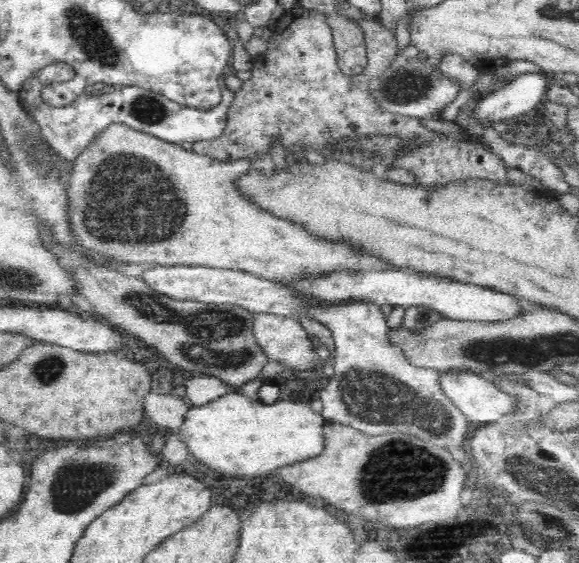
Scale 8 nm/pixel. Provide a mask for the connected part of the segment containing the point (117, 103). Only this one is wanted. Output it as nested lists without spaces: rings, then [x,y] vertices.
[[[66,62],[49,64],[40,72],[35,73],[34,76],[27,77],[18,93],[24,111],[35,118],[41,131],[40,134],[48,141],[51,149],[62,159],[72,163],[104,129],[112,124],[124,124],[137,132],[144,132],[178,146],[182,146],[186,142],[197,143],[202,140],[218,139],[225,132],[229,107],[232,106],[234,100],[234,92],[230,91],[232,70],[233,67],[230,65],[221,74],[221,100],[216,106],[209,109],[183,106],[160,93],[140,88],[138,85],[125,85],[123,89],[118,91],[109,89],[101,95],[95,96],[87,91],[78,96],[72,104],[63,107],[50,106],[40,97],[42,85],[58,80],[74,79],[75,70]]]

